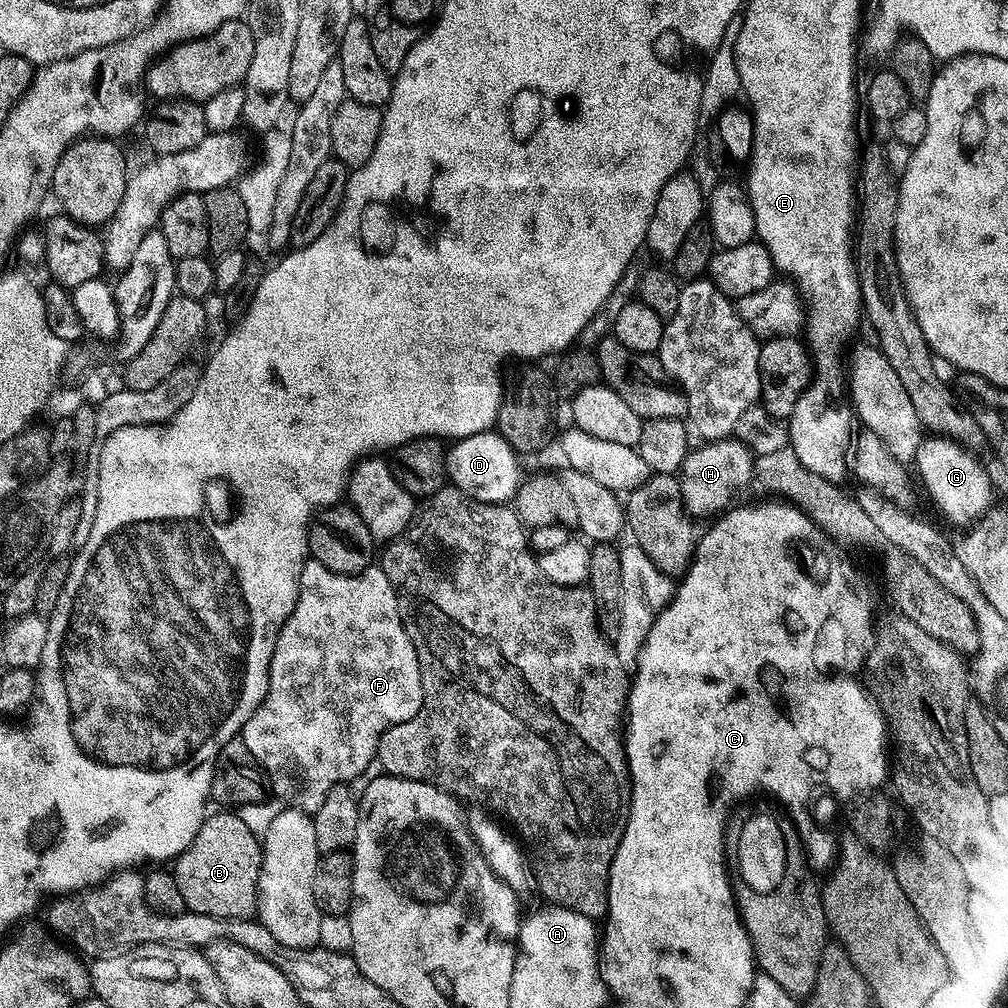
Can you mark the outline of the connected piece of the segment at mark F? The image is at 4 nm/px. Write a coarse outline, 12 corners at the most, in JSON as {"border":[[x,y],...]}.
{"border":[[305,559],[242,738],[309,814],[426,683],[378,566]]}

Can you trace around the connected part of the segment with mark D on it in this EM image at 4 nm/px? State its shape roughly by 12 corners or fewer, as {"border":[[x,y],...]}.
{"border":[[499,431],[446,452],[451,487],[483,504],[515,501],[522,460]]}

